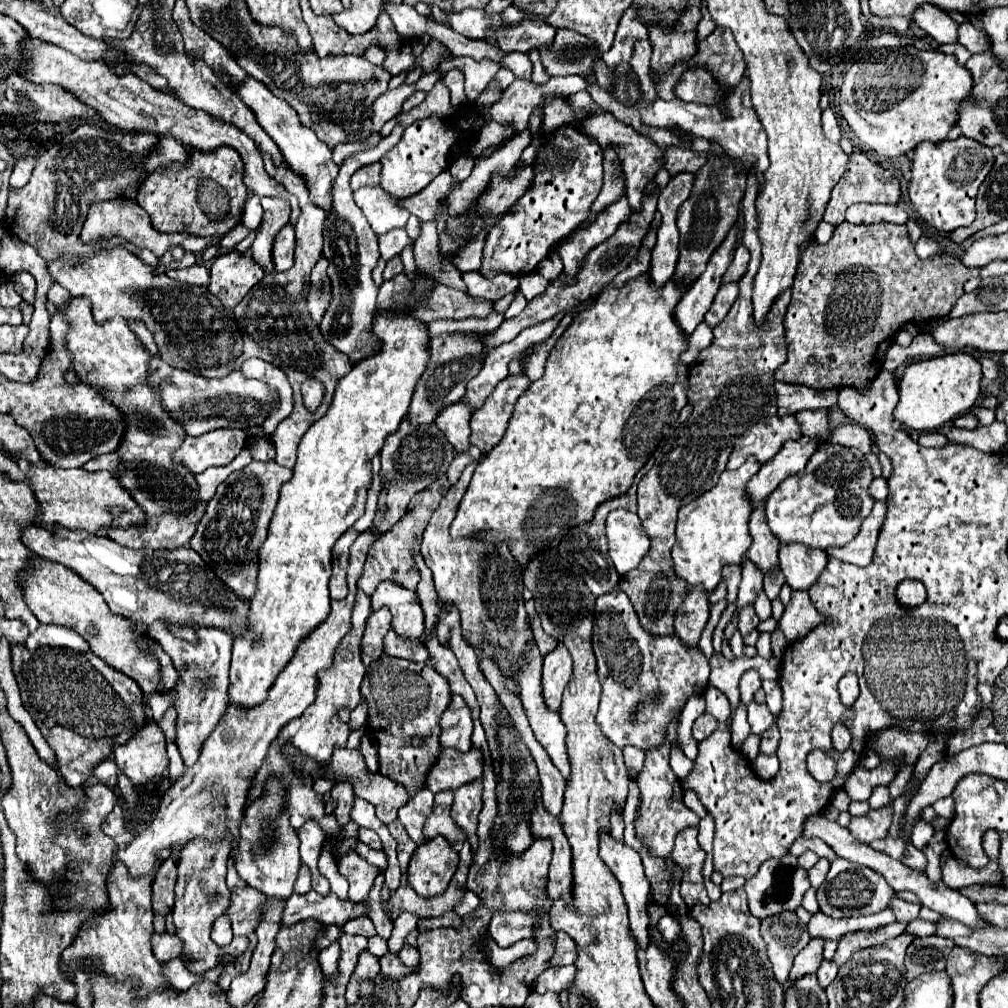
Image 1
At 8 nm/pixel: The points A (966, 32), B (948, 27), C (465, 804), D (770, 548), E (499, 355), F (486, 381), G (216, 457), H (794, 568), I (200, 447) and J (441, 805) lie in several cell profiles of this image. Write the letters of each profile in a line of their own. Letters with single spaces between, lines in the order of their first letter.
A
B
C
D
E F
G I
H
J

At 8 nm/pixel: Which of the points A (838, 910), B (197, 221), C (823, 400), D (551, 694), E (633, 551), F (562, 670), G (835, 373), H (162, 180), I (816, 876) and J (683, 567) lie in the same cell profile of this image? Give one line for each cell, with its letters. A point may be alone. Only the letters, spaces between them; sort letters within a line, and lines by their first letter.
A
B H
C
D F
E
G
I
J

